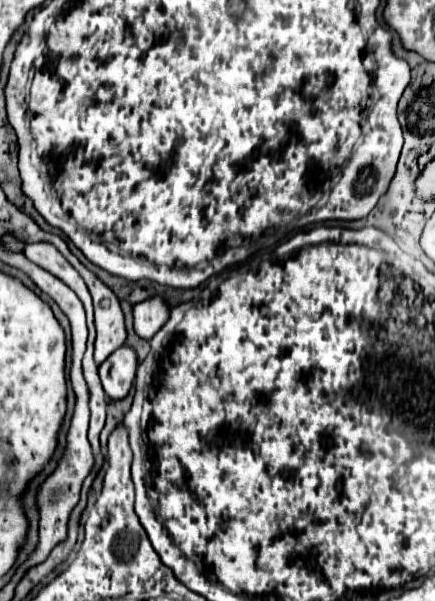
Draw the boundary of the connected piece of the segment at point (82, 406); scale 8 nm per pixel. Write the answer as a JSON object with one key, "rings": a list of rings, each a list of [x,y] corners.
{"rings":[[[83,372],[81,376],[75,374],[75,394],[77,394],[77,408],[75,408],[75,414],[73,414],[73,420],[71,420],[71,428],[69,428],[69,434],[67,434],[67,450],[65,450],[65,456],[61,458],[57,470],[43,482],[43,486],[39,488],[39,496],[37,496],[37,504],[39,504],[39,514],[41,514],[41,520],[39,520],[39,546],[35,550],[35,554],[23,564],[23,572],[31,566],[37,566],[45,560],[45,556],[49,556],[49,552],[61,544],[61,540],[65,540],[67,536],[67,522],[69,522],[69,516],[73,512],[73,508],[77,506],[79,502],[79,492],[81,492],[81,484],[83,480],[89,476],[91,468],[93,468],[93,452],[91,452],[91,444],[87,440],[87,428],[89,428],[89,390],[87,390],[87,384],[85,384],[85,378],[83,378]]]}

